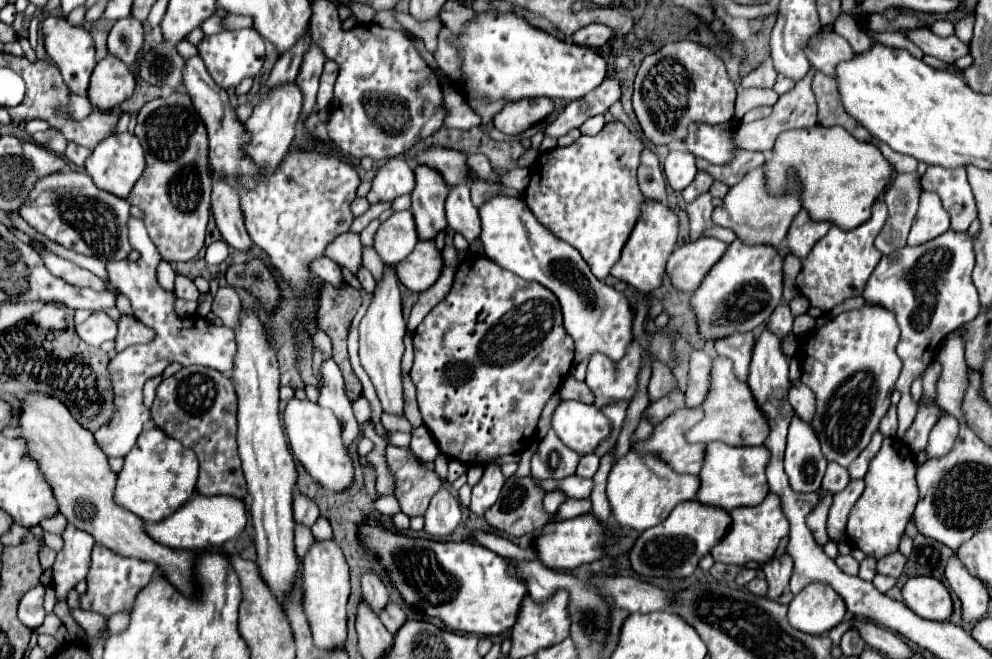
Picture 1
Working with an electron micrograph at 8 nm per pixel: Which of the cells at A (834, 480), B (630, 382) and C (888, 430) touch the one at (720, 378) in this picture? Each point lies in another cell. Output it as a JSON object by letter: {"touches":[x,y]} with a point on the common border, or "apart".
{"A":"apart","B":"apart","C":"apart"}

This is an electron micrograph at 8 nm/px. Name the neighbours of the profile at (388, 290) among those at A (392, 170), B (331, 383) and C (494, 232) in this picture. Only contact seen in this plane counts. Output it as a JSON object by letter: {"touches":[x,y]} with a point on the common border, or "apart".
{"A":"apart","B":"apart","C":"apart"}

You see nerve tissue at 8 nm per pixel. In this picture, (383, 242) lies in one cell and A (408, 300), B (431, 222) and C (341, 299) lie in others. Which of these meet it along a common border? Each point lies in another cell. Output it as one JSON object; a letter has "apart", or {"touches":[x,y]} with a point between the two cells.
{"A":"apart","B":{"touches":[414,224]},"C":"apart"}

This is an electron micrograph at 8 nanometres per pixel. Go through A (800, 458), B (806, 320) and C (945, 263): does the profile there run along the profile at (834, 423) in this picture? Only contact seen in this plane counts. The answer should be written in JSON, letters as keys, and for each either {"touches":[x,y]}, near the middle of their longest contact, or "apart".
{"A":{"touches":[819,442]},"B":{"touches":[803,334]},"C":{"touches":[899,336]}}

